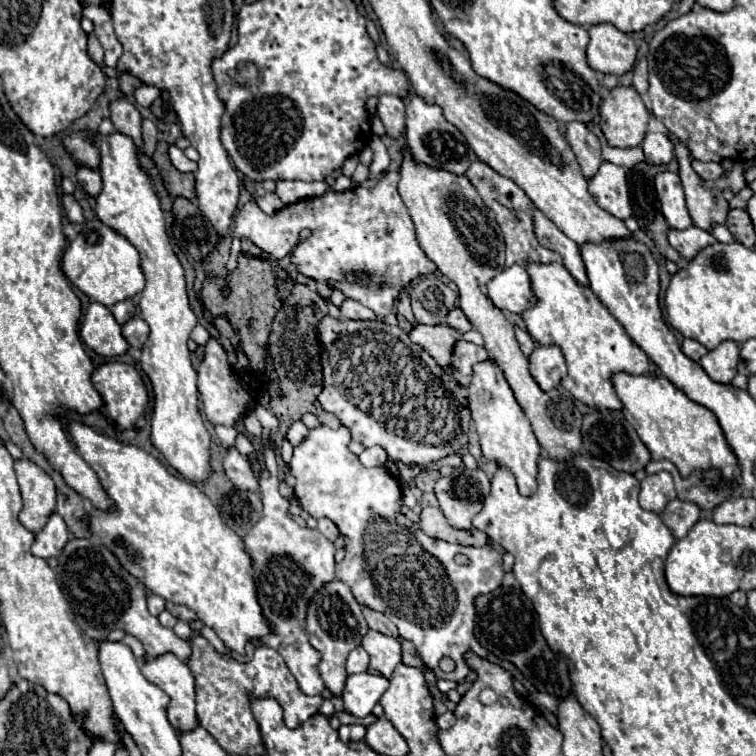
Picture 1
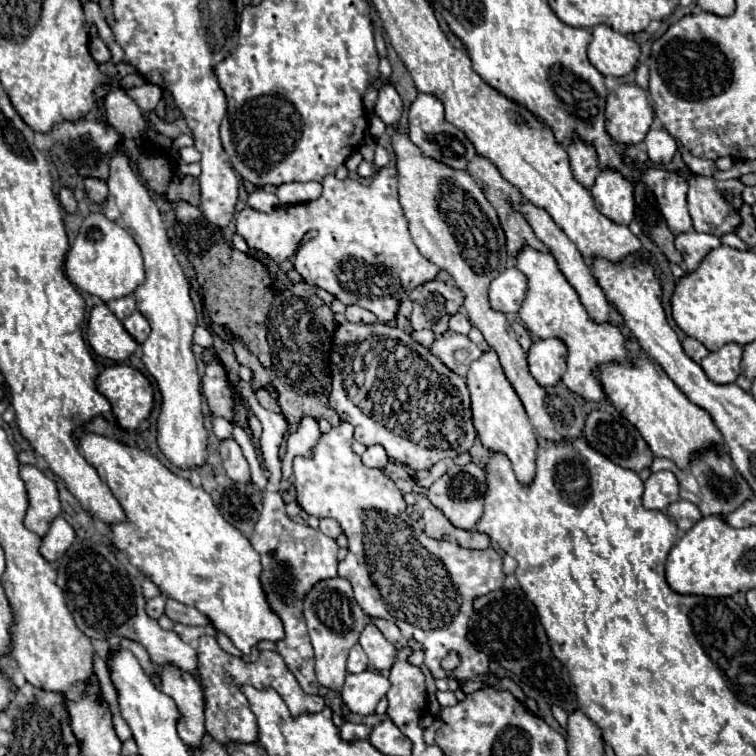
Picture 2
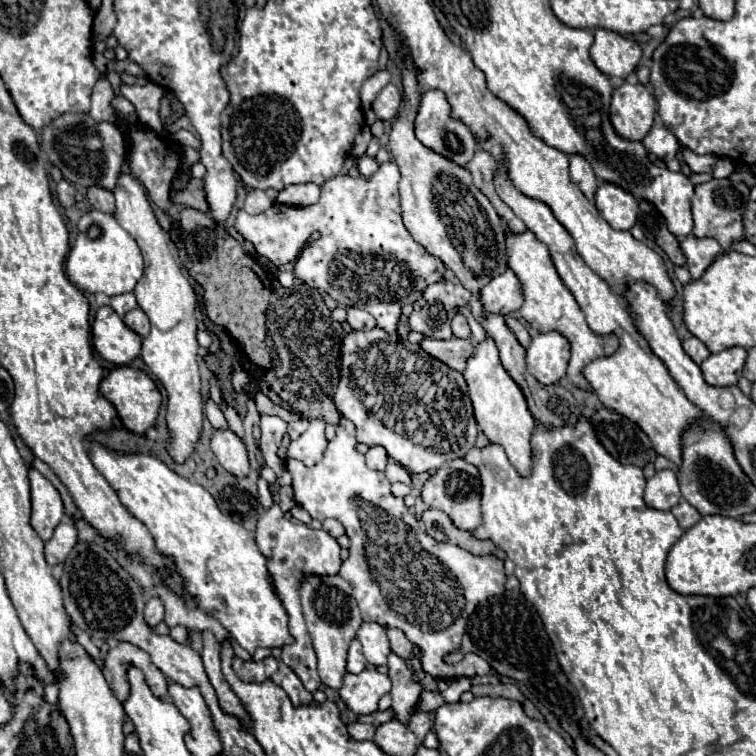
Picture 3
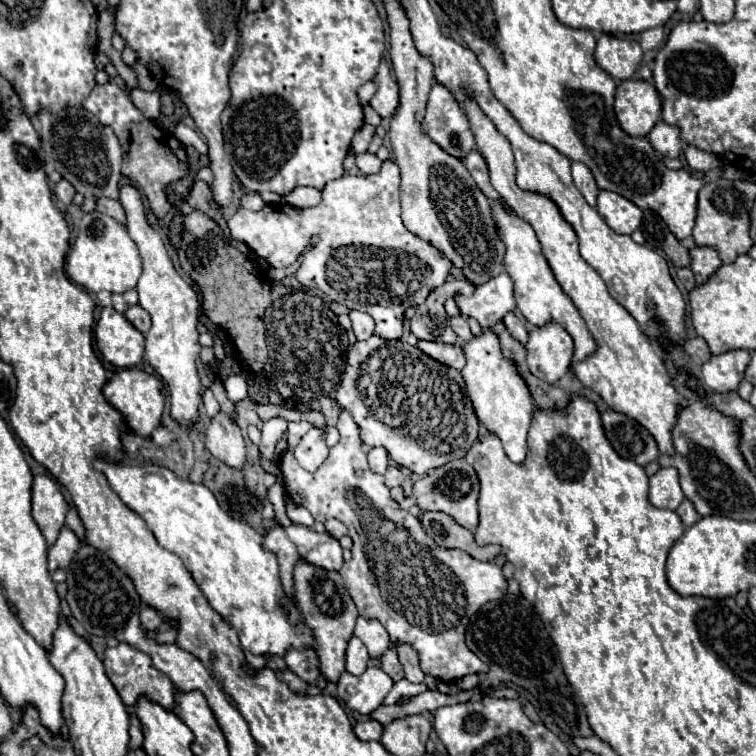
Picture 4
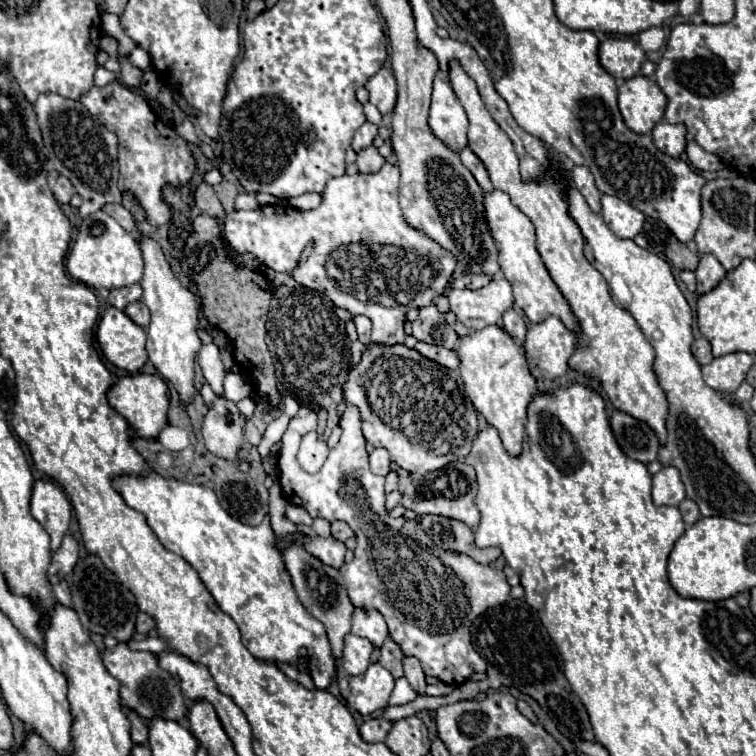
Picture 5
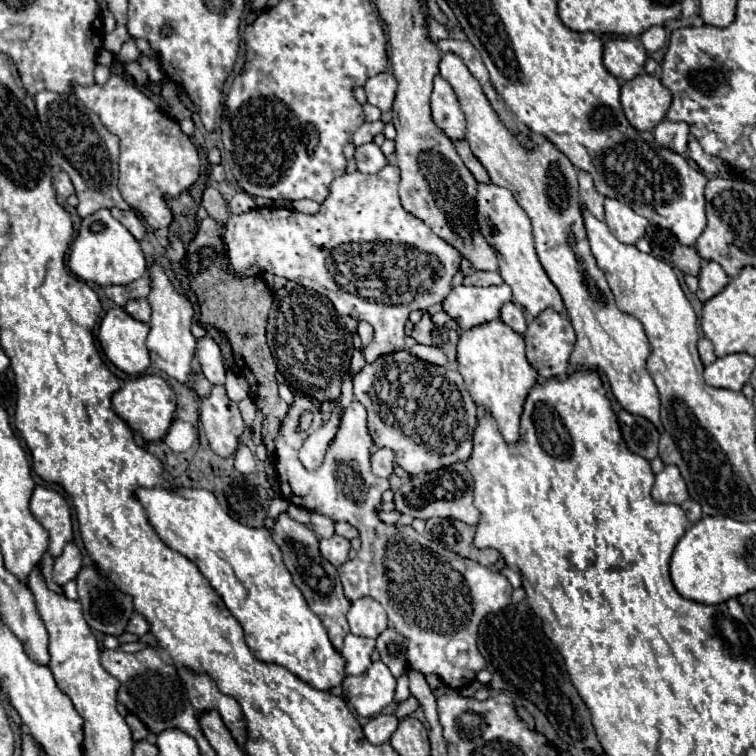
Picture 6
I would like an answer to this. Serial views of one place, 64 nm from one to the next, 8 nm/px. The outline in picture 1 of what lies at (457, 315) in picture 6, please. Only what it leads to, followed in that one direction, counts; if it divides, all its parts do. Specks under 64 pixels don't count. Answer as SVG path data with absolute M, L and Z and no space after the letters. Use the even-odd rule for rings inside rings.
M512 266L500 272L490 282L490 300L500 310L510 310L516 314L528 310L536 302L528 272L522 266Z

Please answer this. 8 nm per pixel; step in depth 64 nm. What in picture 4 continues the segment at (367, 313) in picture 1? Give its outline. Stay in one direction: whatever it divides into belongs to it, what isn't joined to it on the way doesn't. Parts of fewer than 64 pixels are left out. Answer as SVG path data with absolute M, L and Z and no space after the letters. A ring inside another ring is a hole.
M350 310L350 320L352 320L352 330L354 330L356 338L364 340L374 332L374 320L372 320L370 314L358 312L358 310Z

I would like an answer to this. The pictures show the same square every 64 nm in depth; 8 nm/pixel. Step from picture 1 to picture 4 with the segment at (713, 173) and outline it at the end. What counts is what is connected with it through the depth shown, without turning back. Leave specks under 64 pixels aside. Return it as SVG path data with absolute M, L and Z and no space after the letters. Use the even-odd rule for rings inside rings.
M688 146L688 148L684 150L684 156L686 156L688 166L690 166L692 170L696 170L696 172L708 172L708 170L712 170L716 164L720 164L718 156L712 156L712 154L708 154L708 152L700 152L698 148L692 148L692 146Z

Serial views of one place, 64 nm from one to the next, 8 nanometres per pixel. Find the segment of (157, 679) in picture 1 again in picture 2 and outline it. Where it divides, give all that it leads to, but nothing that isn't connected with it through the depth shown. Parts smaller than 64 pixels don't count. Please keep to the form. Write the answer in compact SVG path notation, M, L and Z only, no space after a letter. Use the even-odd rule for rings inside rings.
M164 664L158 672L160 690L174 698L180 720L176 722L178 736L188 746L200 744L204 736L204 700L196 676L184 672L174 664Z

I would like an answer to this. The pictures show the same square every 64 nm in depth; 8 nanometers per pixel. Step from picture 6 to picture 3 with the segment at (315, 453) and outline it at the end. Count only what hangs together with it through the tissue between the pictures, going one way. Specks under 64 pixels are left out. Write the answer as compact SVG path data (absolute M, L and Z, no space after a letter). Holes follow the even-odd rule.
M310 419L307 431L298 440L292 440L288 446L288 458L302 460L304 464L316 464L320 456L324 454L327 446L325 437L326 423L320 419Z

